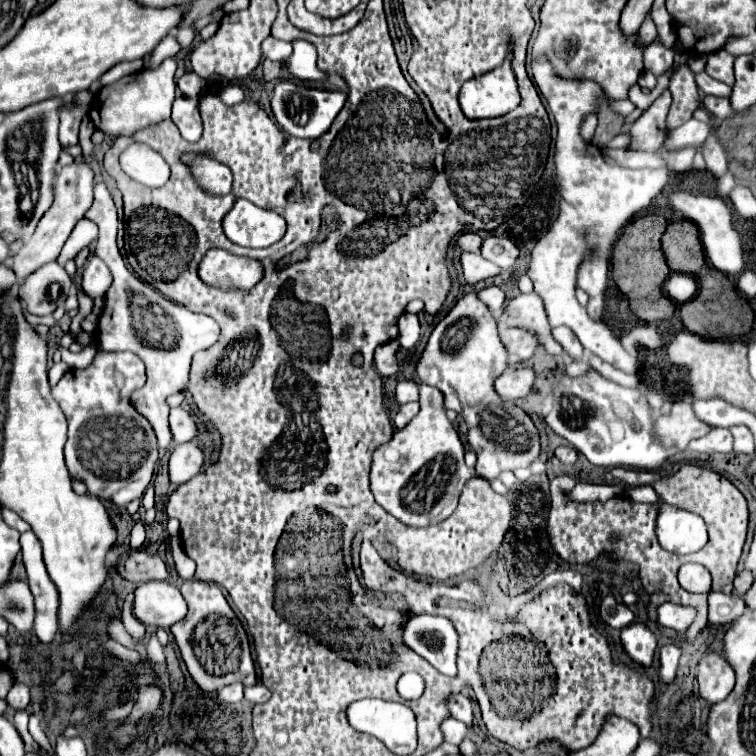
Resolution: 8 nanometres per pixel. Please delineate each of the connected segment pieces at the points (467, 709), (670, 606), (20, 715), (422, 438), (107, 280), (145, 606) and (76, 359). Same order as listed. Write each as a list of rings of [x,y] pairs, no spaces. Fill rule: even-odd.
[[[456,694],[456,696],[452,696],[450,700],[448,700],[450,704],[450,714],[456,718],[456,720],[460,720],[460,722],[464,722],[470,730],[474,728],[474,716],[472,716],[472,704],[470,704],[470,698],[466,698],[466,696],[462,696],[462,694]]]
[[[665,602],[656,608],[656,618],[658,622],[668,628],[672,628],[678,633],[684,633],[693,623],[696,617],[696,610],[689,606]]]
[[[16,710],[14,712],[14,725],[22,737],[24,744],[26,746],[26,742],[32,742],[31,748],[34,750],[41,750],[40,746],[33,740],[32,736],[28,731],[28,722],[29,715],[26,710]]]
[[[420,384],[418,416],[394,438],[374,452],[370,486],[376,502],[400,522],[424,528],[448,518],[456,506],[462,486],[476,476],[464,462],[464,444],[444,410],[444,396],[438,388]]]
[[[92,256],[82,272],[84,294],[88,294],[90,298],[104,296],[110,284],[112,284],[112,274],[110,274],[108,266],[98,256]]]
[[[146,582],[146,584],[140,584],[134,592],[136,592],[134,614],[144,624],[164,626],[168,630],[172,624],[176,624],[178,620],[182,620],[186,616],[186,602],[184,602],[180,590],[168,582]]]
[[[58,348],[62,354],[62,362],[66,362],[70,368],[86,368],[90,366],[96,348],[82,348],[78,354],[72,354],[68,348]]]

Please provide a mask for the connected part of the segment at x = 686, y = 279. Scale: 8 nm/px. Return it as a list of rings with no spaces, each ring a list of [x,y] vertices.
[[[672,272],[668,276],[668,280],[664,282],[664,290],[666,294],[678,302],[678,304],[684,304],[688,300],[692,300],[698,292],[698,286],[696,286],[696,280],[690,276],[690,274],[680,274],[680,272]]]

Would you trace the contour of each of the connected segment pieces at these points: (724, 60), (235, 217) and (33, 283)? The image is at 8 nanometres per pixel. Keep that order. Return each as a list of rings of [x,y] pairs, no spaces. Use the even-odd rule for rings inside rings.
[[[720,50],[720,52],[712,52],[708,54],[708,62],[706,62],[706,74],[712,76],[714,80],[720,80],[728,86],[734,84],[734,56],[728,54],[726,50]]]
[[[238,198],[236,208],[242,204],[246,206],[242,214],[240,210],[232,210],[230,217],[223,219],[222,226],[228,240],[248,248],[268,248],[284,236],[286,220],[280,214],[272,210],[262,210],[252,202]]]
[[[52,262],[22,280],[18,296],[22,302],[26,302],[30,314],[48,316],[60,304],[64,304],[72,286],[74,282],[66,274],[66,270],[58,262]]]

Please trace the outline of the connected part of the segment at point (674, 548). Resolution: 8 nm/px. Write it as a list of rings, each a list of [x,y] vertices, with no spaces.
[[[660,504],[656,518],[656,536],[664,550],[674,554],[692,554],[708,542],[706,524],[700,516]]]

